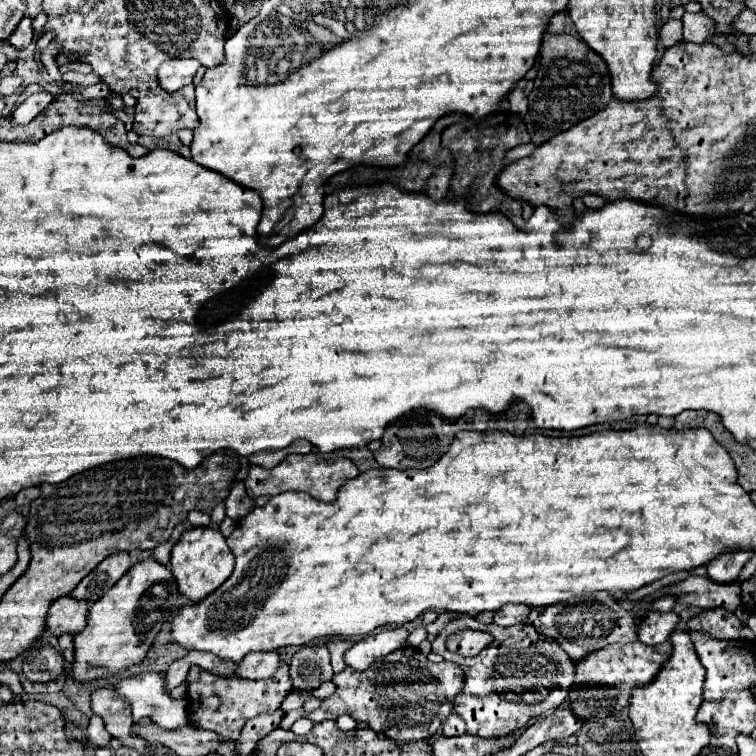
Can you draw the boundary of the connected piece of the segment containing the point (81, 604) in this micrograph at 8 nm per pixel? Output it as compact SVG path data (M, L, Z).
M72 595L60 597L50 605L46 627L50 629L52 635L62 635L62 633L80 633L86 625L88 617L88 601L86 599L74 599Z

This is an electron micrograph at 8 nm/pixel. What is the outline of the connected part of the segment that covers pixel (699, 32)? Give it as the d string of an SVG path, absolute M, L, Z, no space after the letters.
M684 13L682 17L684 23L684 41L690 43L706 43L714 31L716 31L716 23L712 21L712 17L700 13Z

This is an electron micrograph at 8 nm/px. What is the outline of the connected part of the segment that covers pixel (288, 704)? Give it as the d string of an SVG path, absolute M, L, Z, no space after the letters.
M292 691L292 693L288 693L288 697L284 699L284 703L282 703L282 711L292 711L292 709L302 709L302 705L304 705L304 701L308 699L308 697L312 697L312 691Z

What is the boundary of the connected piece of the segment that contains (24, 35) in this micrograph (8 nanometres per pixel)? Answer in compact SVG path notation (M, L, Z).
M24 17L24 21L20 21L20 25L16 27L16 31L12 33L12 37L8 39L8 43L16 49L24 49L30 45L34 37L34 31L32 31L32 19L30 17Z

